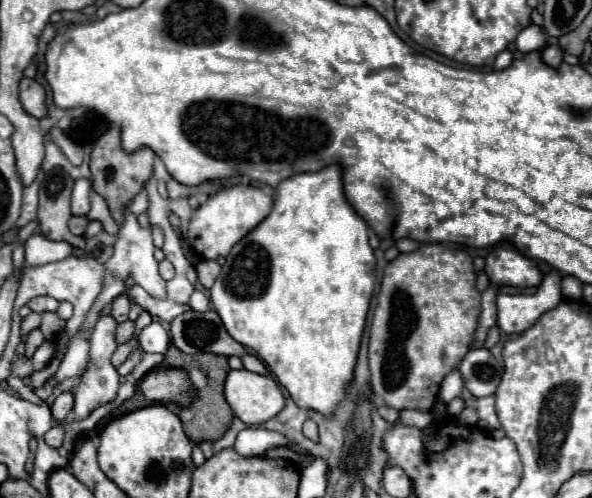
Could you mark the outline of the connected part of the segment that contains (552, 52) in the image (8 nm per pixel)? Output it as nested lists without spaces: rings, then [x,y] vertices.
[[[547,46],[543,50],[543,62],[547,62],[549,66],[559,66],[563,62],[563,54],[565,50],[561,46]]]

